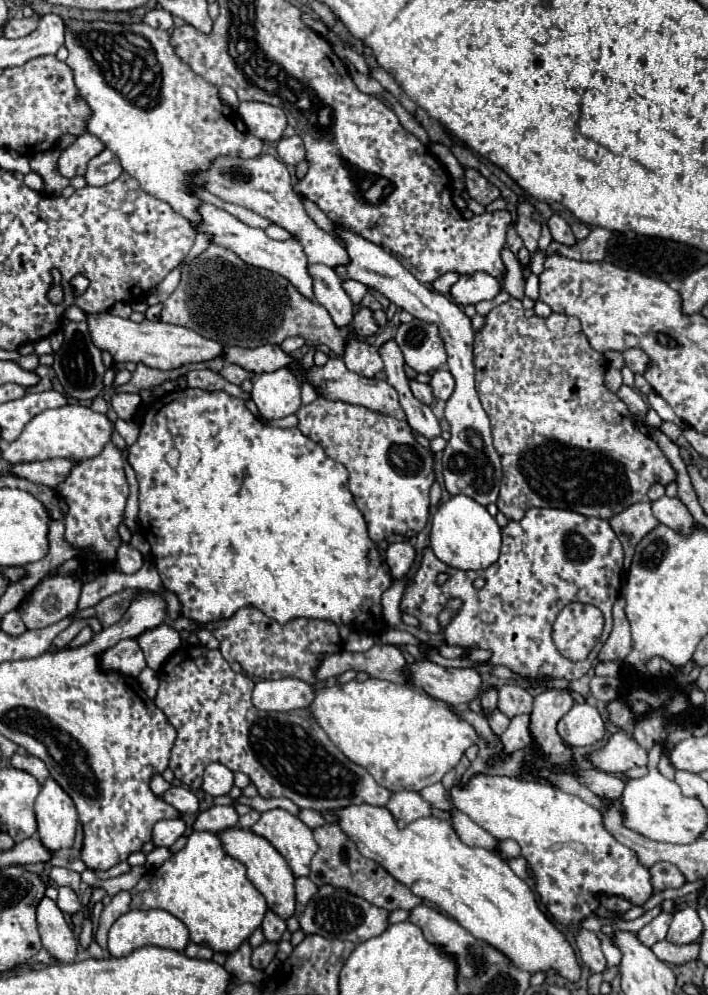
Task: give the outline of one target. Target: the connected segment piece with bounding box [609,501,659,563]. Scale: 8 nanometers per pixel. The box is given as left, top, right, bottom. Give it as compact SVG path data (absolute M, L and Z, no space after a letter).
M639 501L635 505L627 507L623 513L613 515L609 523L623 543L627 563L633 557L633 551L635 551L639 539L643 539L643 535L647 535L647 531L653 531L659 525L659 521L655 519L655 515L651 511L649 501Z

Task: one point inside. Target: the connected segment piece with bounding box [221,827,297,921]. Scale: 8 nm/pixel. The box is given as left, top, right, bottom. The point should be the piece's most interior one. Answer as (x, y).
(266, 869)

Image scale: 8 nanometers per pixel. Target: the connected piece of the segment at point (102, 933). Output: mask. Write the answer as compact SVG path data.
M121 891L103 909L101 919L99 919L99 929L97 929L97 935L95 935L95 941L99 943L99 947L103 951L107 951L107 931L109 931L109 927L117 921L117 917L121 917L123 913L129 911L129 905L131 905L131 893L129 891Z

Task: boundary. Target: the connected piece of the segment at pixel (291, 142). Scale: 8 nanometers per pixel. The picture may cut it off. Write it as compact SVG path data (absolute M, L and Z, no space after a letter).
M299 135L293 137L283 137L277 141L277 153L287 165L297 165L299 161L305 159L305 147L303 139Z

